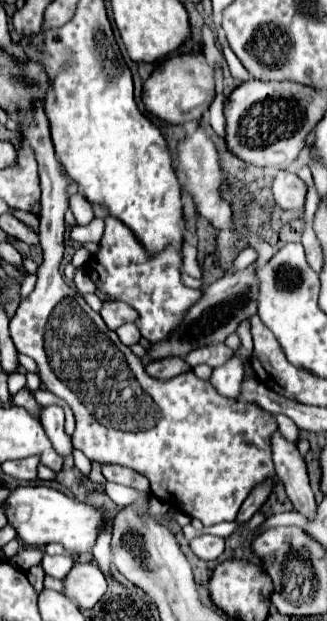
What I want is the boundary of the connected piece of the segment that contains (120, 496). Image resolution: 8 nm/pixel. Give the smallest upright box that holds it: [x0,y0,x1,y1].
[105,483,141,507]

